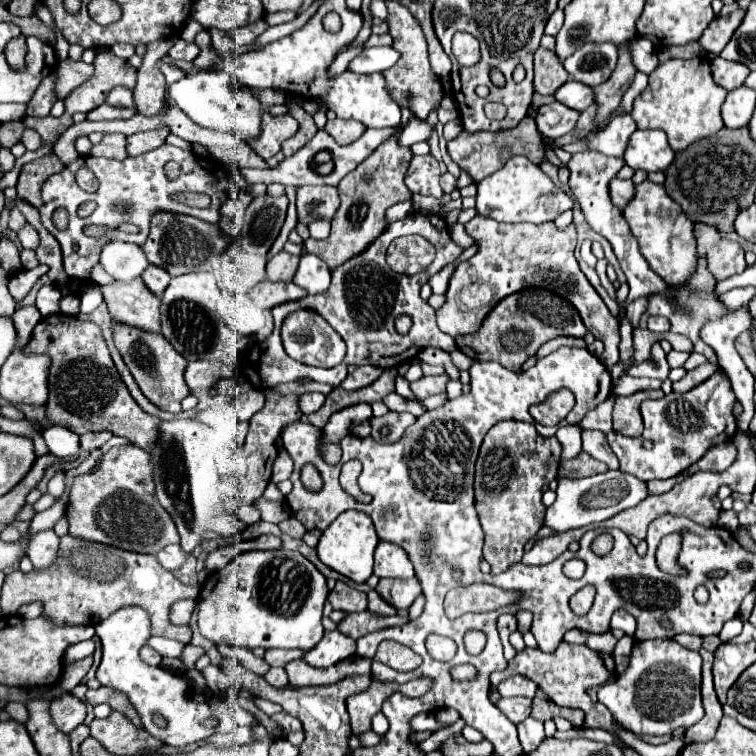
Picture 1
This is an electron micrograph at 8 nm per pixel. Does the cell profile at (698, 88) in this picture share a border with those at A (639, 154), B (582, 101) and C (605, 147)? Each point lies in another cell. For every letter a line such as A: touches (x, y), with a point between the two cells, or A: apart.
A: touches (664, 134)
B: apart
C: touches (633, 120)

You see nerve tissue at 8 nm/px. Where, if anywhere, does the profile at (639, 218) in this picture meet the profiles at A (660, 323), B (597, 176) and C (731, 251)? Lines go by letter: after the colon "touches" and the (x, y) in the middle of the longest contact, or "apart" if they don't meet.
A: apart
B: touches (641, 252)
C: touches (696, 240)

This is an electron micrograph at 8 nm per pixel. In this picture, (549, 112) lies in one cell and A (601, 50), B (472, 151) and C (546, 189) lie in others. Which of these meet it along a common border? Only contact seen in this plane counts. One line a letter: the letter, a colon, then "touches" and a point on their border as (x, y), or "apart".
A: apart
B: touches (536, 127)
C: apart

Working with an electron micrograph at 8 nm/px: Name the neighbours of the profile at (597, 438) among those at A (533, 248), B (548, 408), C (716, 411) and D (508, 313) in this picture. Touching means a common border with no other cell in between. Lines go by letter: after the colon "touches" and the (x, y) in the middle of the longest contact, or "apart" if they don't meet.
A: apart
B: apart
C: touches (612, 450)
D: apart

